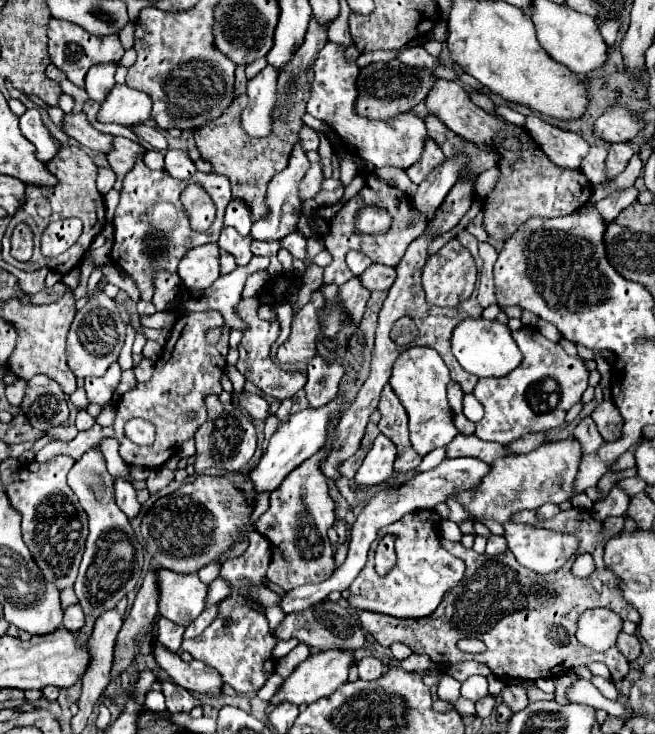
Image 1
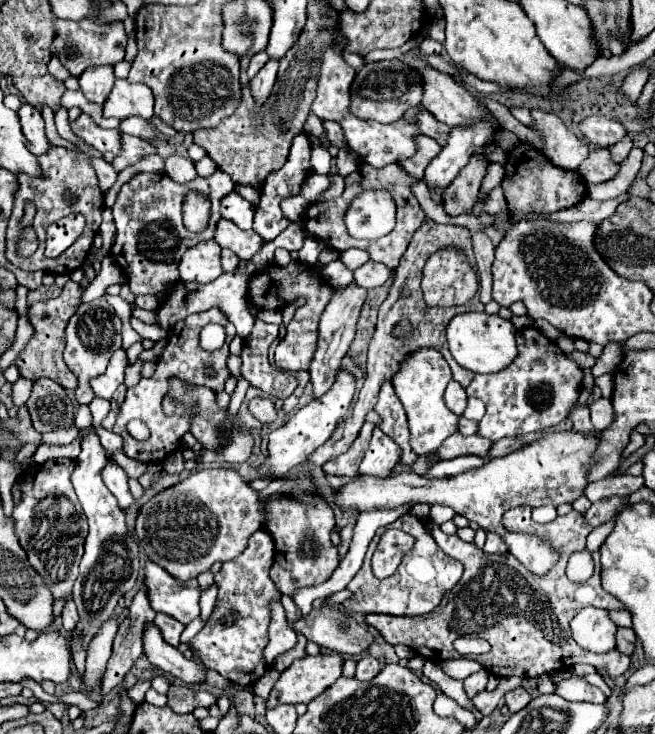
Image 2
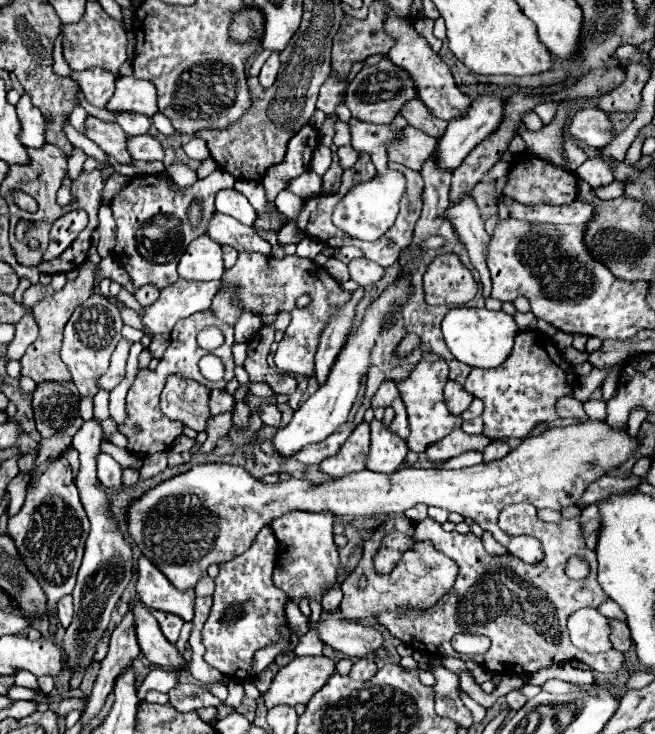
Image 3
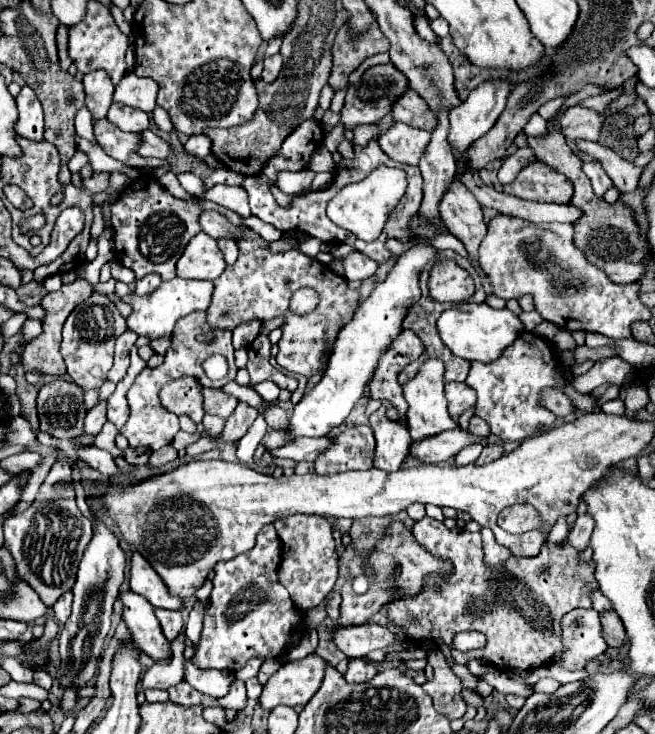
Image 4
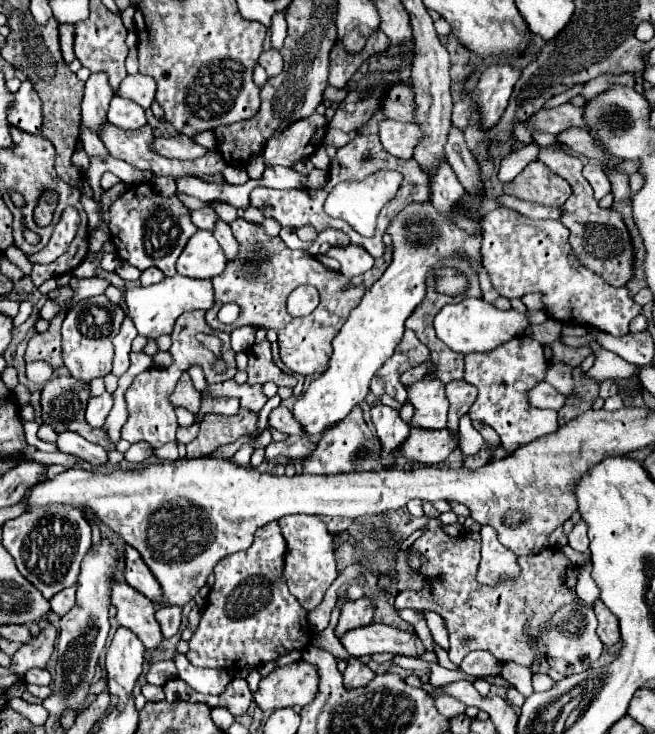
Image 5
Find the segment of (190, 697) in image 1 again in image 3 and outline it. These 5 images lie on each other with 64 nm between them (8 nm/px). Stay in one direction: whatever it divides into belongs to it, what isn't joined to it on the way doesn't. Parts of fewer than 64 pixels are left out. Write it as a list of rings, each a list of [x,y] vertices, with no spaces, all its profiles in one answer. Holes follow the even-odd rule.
[[[176,684],[170,692],[170,704],[178,712],[192,712],[204,706],[218,706],[220,700],[198,684]]]

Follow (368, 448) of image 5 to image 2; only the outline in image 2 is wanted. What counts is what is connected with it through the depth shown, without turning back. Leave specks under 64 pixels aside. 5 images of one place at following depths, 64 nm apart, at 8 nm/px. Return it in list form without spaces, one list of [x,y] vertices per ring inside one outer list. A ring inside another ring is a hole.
[[[366,422],[362,426],[362,430],[360,430],[360,436],[352,444],[352,448],[346,454],[338,456],[336,460],[328,462],[324,466],[324,472],[326,474],[334,474],[334,476],[358,476],[358,464],[360,464],[364,452],[368,450],[368,442],[370,442],[372,430],[374,430],[374,424]]]

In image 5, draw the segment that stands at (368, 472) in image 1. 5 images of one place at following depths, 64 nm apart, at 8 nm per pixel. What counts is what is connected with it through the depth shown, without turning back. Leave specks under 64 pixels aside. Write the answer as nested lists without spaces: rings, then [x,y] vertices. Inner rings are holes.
[[[372,406],[372,424],[376,428],[376,436],[380,438],[382,444],[382,466],[392,468],[396,466],[396,456],[398,448],[406,442],[410,436],[410,426],[398,416],[398,410],[390,406]]]

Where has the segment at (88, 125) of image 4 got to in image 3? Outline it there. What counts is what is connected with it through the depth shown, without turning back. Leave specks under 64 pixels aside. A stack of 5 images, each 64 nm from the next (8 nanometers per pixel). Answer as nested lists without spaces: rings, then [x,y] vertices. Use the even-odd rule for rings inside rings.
[[[76,106],[72,112],[70,112],[70,124],[82,132],[82,126],[84,126],[84,118],[86,118],[86,110],[82,106]]]

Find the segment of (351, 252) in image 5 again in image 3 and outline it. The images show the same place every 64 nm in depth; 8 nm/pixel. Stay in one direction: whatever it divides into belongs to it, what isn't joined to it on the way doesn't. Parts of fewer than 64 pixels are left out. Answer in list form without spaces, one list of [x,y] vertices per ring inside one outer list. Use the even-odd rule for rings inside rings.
[[[366,258],[352,260],[348,268],[350,268],[352,280],[360,286],[372,286],[386,274],[386,270],[380,264],[374,264],[372,260],[366,260]]]

